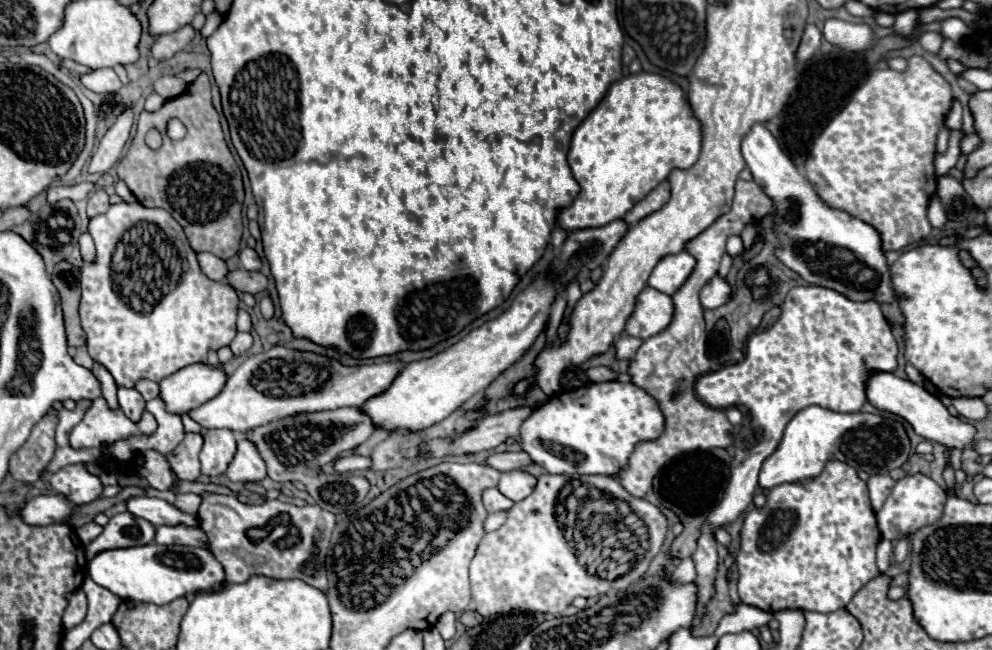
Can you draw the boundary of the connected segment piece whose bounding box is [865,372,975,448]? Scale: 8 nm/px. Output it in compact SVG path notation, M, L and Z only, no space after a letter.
M871 372L871 376L865 382L865 388L867 388L865 392L867 392L867 400L869 400L871 406L875 406L877 410L885 410L889 414L901 416L925 440L939 442L947 448L967 448L967 446L971 446L975 428L961 422L959 418L951 416L949 410L939 402L939 398L929 394L923 386L913 384L909 380L903 380L903 378L897 378L893 372Z

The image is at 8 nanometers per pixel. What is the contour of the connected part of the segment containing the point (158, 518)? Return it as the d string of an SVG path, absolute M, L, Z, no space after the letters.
M133 496L127 500L127 510L133 516L141 516L149 520L153 526L161 524L193 524L199 526L197 516L185 514L177 510L173 504L159 500L159 498L149 498L149 496Z

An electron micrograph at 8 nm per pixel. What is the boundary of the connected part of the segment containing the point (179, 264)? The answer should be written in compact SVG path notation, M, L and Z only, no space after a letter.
M127 202L113 204L107 214L101 214L101 216L95 216L93 220L89 220L89 234L93 236L95 246L97 246L97 260L95 262L85 262L83 268L81 268L81 288L83 288L81 306L79 306L81 326L83 326L85 334L87 334L89 356L95 362L103 364L113 374L113 378L115 378L115 382L119 386L133 388L143 378L159 382L159 380L171 376L173 372L177 372L177 370L181 370L181 368L185 368L189 364L205 362L209 350L219 350L221 346L227 346L235 338L235 334L237 334L235 322L237 322L237 306L239 306L237 292L229 284L225 284L225 282L213 282L213 280L209 280L201 272L199 262L197 262L197 254L189 246L183 228L177 224L177 220L173 220L173 216L167 210L163 210L163 208L147 208L147 206L139 204L139 202L133 202L133 204L127 204Z

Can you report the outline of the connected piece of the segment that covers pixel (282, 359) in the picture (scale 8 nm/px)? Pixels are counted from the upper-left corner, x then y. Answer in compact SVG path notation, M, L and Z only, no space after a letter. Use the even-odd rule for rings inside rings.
M273 346L265 352L249 356L229 376L219 396L187 412L187 416L203 428L227 428L233 432L247 432L261 424L269 424L269 420L293 416L297 412L321 412L343 406L361 406L369 398L385 392L405 366L407 364L401 360L367 366L345 366L337 360L313 352ZM323 370L329 374L327 380L323 380ZM243 388L253 388L253 394L245 392Z

